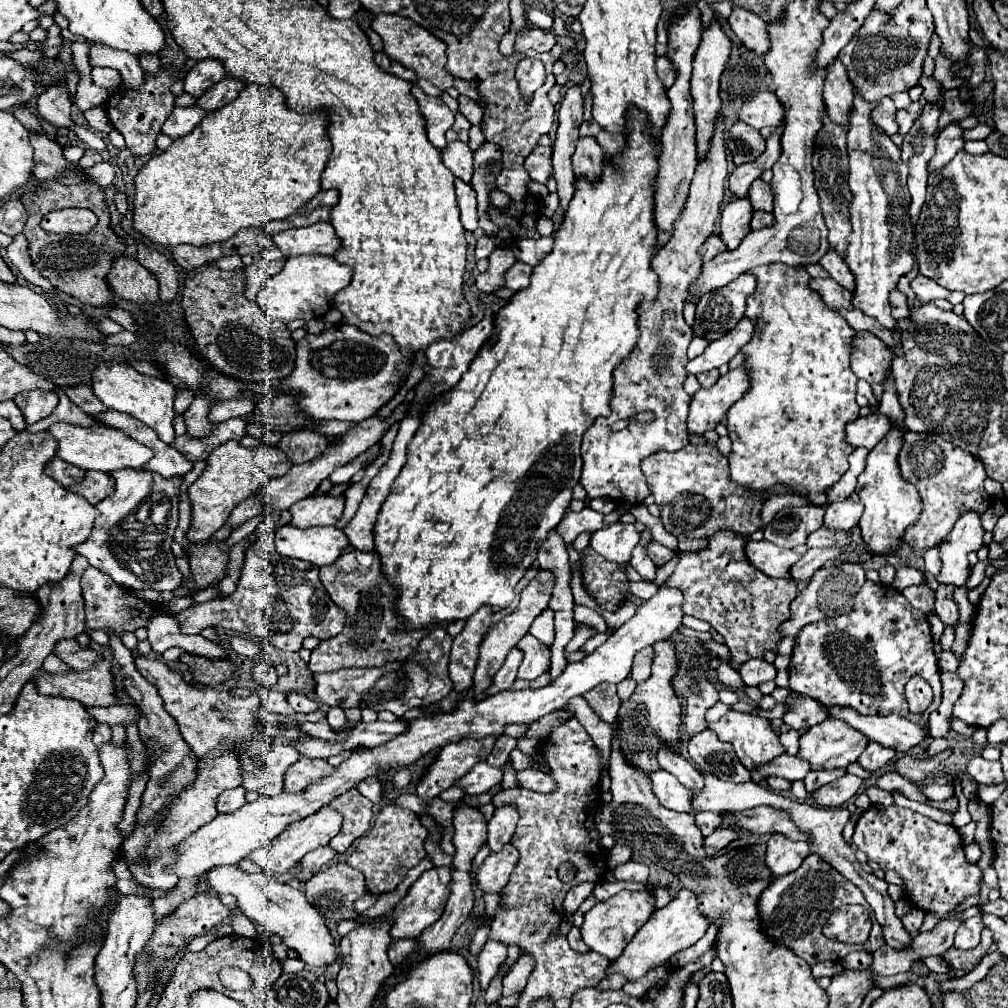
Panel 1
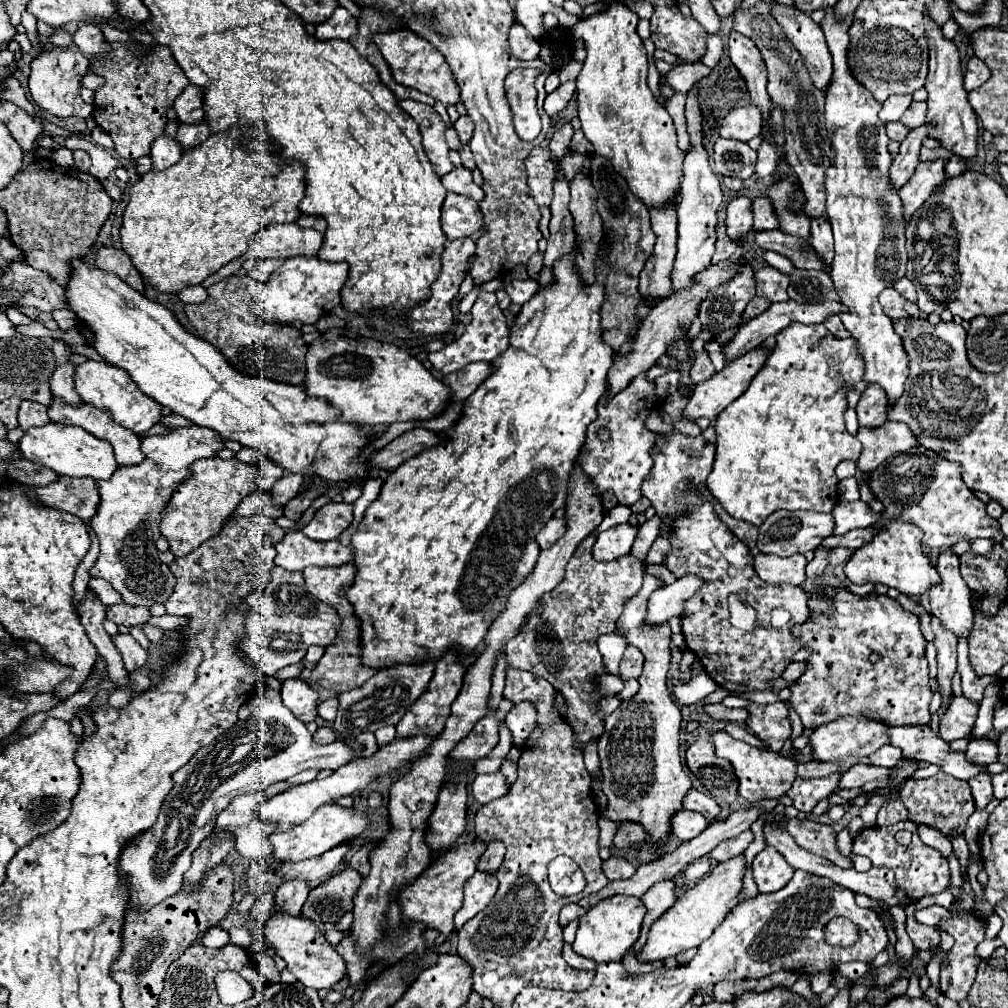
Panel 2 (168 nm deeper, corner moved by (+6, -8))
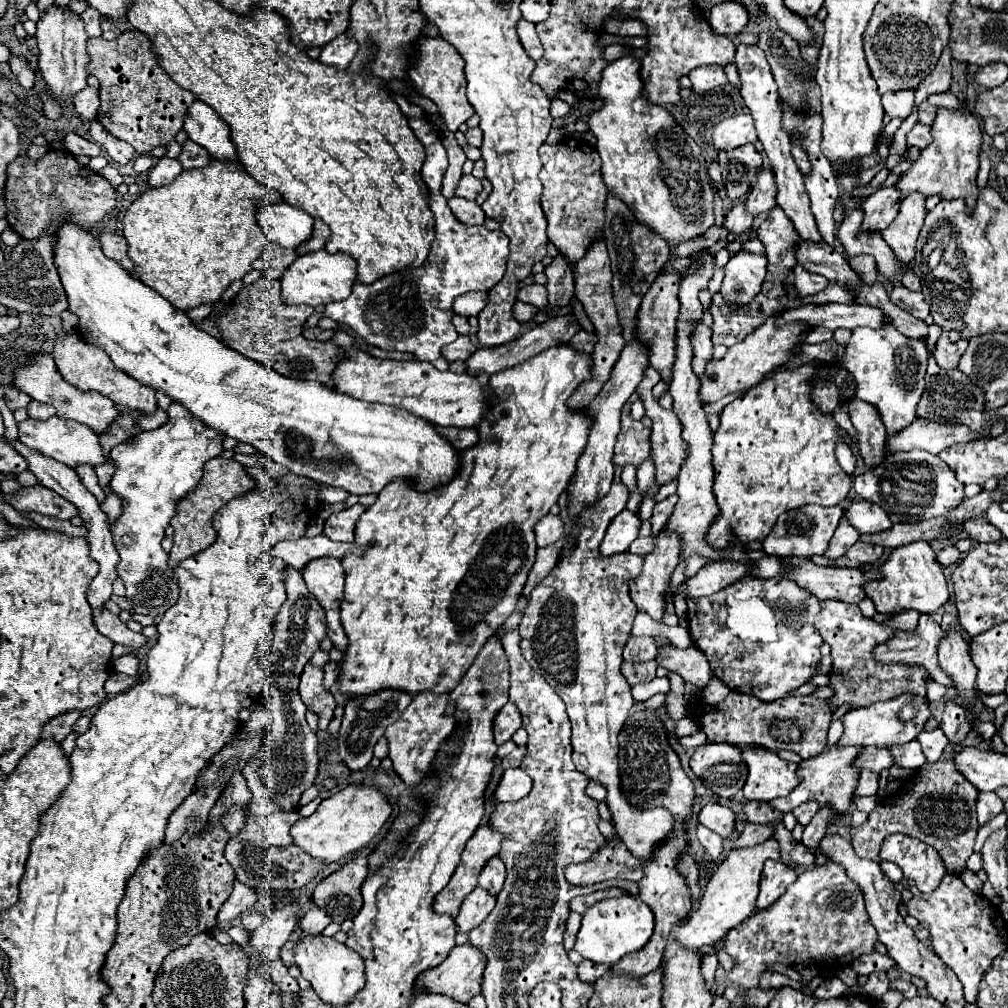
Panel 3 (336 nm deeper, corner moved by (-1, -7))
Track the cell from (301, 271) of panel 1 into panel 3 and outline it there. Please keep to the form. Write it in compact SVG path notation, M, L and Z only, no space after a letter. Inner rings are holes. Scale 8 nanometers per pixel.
M317 250L299 256L281 276L281 292L287 304L307 304L325 306L337 300L345 300L357 280L357 264L347 254L329 254L327 250Z

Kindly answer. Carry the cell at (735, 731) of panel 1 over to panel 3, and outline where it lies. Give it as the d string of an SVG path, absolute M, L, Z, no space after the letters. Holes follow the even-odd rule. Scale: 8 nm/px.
M745 748L743 760L747 762L749 776L743 786L747 800L771 802L773 798L787 796L797 784L797 764L781 760L775 752L763 748Z

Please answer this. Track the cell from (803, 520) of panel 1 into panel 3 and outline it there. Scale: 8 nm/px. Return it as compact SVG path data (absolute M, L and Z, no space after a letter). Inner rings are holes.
M809 504L809 506L801 506L801 508L795 508L795 510L789 510L789 512L779 516L775 528L763 540L763 550L765 550L765 554L781 556L781 558L785 558L785 556L811 558L815 554L825 554L841 516L843 516L843 510L839 506L825 508L825 506Z

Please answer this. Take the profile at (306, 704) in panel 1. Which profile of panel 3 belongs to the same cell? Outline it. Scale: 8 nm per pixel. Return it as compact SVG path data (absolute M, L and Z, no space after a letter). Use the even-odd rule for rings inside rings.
M307 664L301 674L299 696L307 708L311 708L319 716L319 730L325 732L335 710L333 694L323 690L323 670L313 664Z

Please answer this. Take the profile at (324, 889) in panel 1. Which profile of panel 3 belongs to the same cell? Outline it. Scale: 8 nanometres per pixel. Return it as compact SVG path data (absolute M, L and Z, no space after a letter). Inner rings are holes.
M359 856L349 860L337 872L323 878L315 892L313 902L331 916L333 922L341 924L359 914L361 908L361 884L369 874L367 858Z

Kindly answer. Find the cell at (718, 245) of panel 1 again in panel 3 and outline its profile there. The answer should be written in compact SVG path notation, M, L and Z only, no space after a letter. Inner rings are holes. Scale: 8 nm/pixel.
M739 202L739 204L735 204L735 206L727 212L727 216L725 216L725 226L727 226L727 230L729 230L731 234L737 234L737 236L739 236L743 230L751 228L753 220L755 220L755 216L751 216L751 214L743 208L743 202Z

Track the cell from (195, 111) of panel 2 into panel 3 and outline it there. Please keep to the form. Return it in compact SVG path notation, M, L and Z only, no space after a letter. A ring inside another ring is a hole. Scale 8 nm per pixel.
M195 100L193 106L187 110L183 128L189 140L203 146L211 154L211 158L227 162L239 160L235 144L229 138L229 126L219 118L219 114L211 106L203 104L201 100Z

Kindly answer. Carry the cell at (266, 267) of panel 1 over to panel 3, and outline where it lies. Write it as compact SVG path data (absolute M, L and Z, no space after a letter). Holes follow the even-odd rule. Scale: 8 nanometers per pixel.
M267 244L263 250L263 258L267 260L267 270L263 272L263 276L279 278L297 258L297 254L295 254L295 250L289 250L289 248L285 250L285 248L279 248L277 244Z

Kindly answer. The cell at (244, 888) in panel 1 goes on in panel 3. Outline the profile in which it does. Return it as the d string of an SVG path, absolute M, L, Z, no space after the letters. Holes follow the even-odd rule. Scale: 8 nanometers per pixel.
M301 938L295 946L295 960L301 970L301 976L311 982L311 988L319 998L329 1006L347 1006L351 998L363 988L365 984L365 964L363 958L347 948L345 944L337 942L335 938Z

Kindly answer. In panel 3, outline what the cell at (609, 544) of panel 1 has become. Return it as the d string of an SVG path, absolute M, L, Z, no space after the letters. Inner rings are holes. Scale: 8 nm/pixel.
M627 508L623 512L619 512L619 516L615 516L615 520L611 522L611 526L607 528L607 532L603 536L603 542L601 542L603 556L613 556L613 554L625 552L629 548L629 544L637 538L639 526L641 526L641 520L637 518L637 514L629 512Z

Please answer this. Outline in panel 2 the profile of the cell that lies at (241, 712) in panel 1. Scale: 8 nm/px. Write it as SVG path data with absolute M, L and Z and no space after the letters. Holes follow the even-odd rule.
M118 633L116 637L112 637L112 641L120 649L122 659L124 659L124 667L128 673L134 673L136 669L140 669L140 665L146 663L146 651L134 641L132 635Z

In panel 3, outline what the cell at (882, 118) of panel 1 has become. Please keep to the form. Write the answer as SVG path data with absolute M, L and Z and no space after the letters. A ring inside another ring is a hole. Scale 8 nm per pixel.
M917 122L917 126L907 134L907 144L909 146L917 146L919 150L927 148L927 144L931 144L933 136L931 136L931 126L925 126L921 122Z

